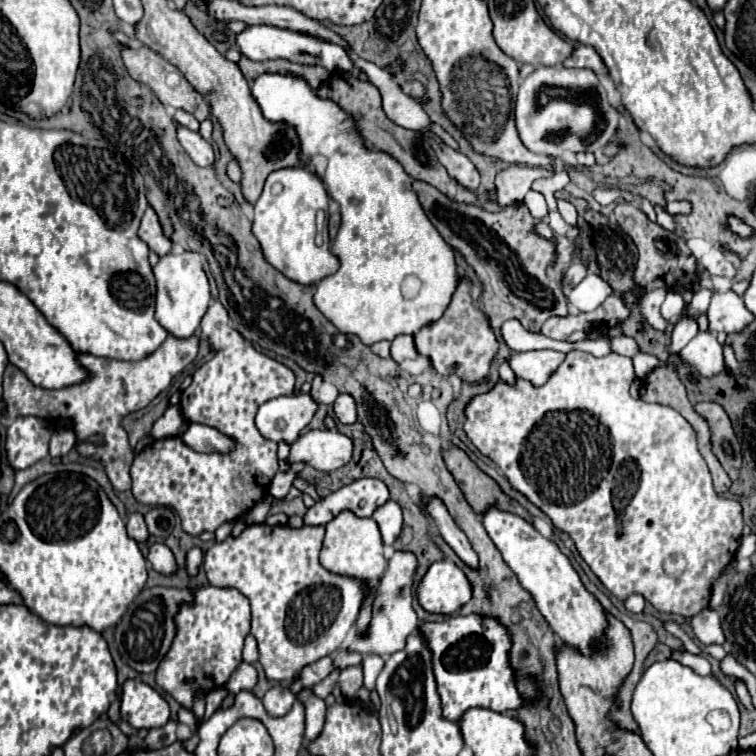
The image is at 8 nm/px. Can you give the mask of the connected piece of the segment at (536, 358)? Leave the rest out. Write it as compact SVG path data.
M530 350L514 354L508 362L518 378L528 380L532 386L542 386L562 364L564 354L556 350Z

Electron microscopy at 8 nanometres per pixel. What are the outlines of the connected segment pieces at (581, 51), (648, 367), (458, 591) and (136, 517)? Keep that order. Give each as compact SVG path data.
M576 46L576 50L572 52L572 56L564 62L566 68L588 68L592 70L596 76L608 76L608 68L604 64L604 60L598 56L598 52L590 46Z
M638 353L634 358L634 370L636 370L636 376L642 380L642 378L646 377L648 373L650 373L656 367L664 365L664 362L659 361L655 358L655 356L646 354L646 353Z
M438 560L426 570L416 598L426 612L448 616L472 598L472 588L466 574L454 562Z
M138 512L128 514L126 528L128 528L128 536L130 536L132 540L136 540L138 544L150 540L150 534L148 534L148 530L146 530L146 522L144 522L144 516L138 514Z

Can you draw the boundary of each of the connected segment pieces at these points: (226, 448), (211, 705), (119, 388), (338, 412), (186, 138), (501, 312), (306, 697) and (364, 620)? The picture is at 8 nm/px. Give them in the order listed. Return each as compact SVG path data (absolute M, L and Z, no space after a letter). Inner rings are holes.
M188 424L180 440L196 452L230 452L230 440L216 428L204 424Z
M218 687L214 690L211 690L206 697L204 717L201 721L198 722L206 722L206 720L208 720L208 718L210 718L214 714L214 712L220 708L220 704L222 703L222 700L226 697L226 694L228 694L228 692L229 691L225 687Z
M168 336L156 352L138 362L78 354L78 364L88 372L88 378L60 390L46 390L34 386L20 368L8 364L2 376L8 416L10 418L36 416L46 422L54 422L56 418L70 418L78 454L100 462L116 492L130 490L130 464L134 460L134 450L128 442L126 430L122 428L122 420L130 412L146 408L172 382L172 378L196 358L196 352L198 352L196 336L192 336L190 340L174 340L174 336ZM96 434L102 436L102 442L90 442L90 436Z
M342 394L334 400L332 404L334 416L342 422L342 424L354 424L356 422L356 408L354 408L354 400L350 400L350 396Z
M176 124L176 136L178 142L182 144L184 152L192 158L192 162L196 162L198 166L208 166L214 162L214 150L212 146L198 134L198 132L190 132L188 128L184 128L182 124Z
M414 180L412 190L416 192L426 216L440 236L468 260L484 284L490 284L484 288L486 292L494 292L494 298L488 298L486 294L486 298L482 298L482 310L490 316L496 332L510 318L520 320L530 332L540 332L548 318L568 316L568 300L562 292L562 286L546 276L546 266L552 260L554 248L560 240L554 242L540 238L536 230L540 220L532 218L530 210L522 202L490 214L476 204L456 202L422 180Z
M304 688L298 694L298 700L302 700L306 704L306 740L312 742L320 736L322 726L324 726L324 712L326 712L326 704L324 700L316 698L308 688Z
M352 512L338 514L332 522L326 524L326 538L320 552L320 564L332 574L360 580L370 590L370 594L364 598L360 606L360 614L356 620L356 632L364 634L372 620L372 602L374 602L376 586L380 584L380 578L384 576L386 566L388 566L384 558L384 546L382 546L382 536L378 532L378 524L374 524L372 518L358 518Z

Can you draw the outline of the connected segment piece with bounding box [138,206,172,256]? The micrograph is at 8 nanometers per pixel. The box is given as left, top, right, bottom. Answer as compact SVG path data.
M148 206L144 216L142 216L142 222L140 222L140 228L138 228L138 236L142 242L148 244L150 250L154 250L158 256L164 256L170 252L172 244L170 240L162 234L162 226L158 222L158 216L156 212Z

